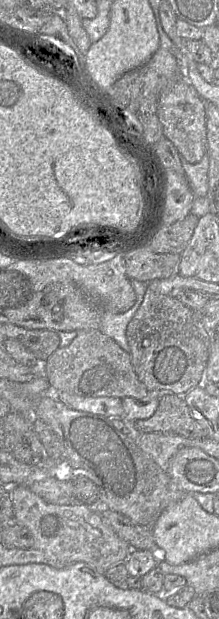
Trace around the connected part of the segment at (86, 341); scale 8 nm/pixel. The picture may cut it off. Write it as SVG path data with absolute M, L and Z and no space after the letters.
M82 329L66 347L59 347L43 363L43 374L52 392L68 392L83 397L133 397L142 399L149 395L139 381L130 354L99 329Z

